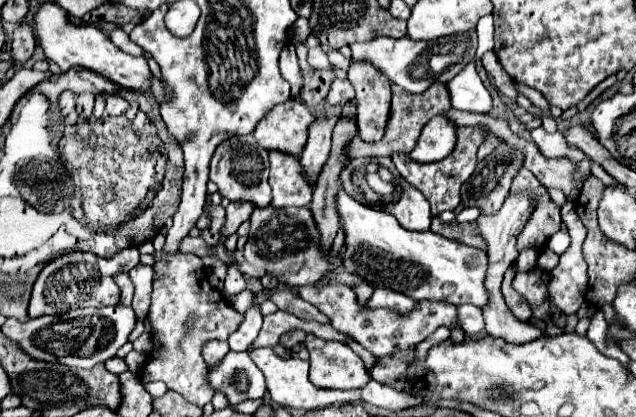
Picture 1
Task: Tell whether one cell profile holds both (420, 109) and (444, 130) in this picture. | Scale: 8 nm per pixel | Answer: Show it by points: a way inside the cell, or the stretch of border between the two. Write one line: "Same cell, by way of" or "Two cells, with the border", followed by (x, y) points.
Two cells, with the border (409, 154), (415, 148), (423, 127), (433, 117), (444, 114)

